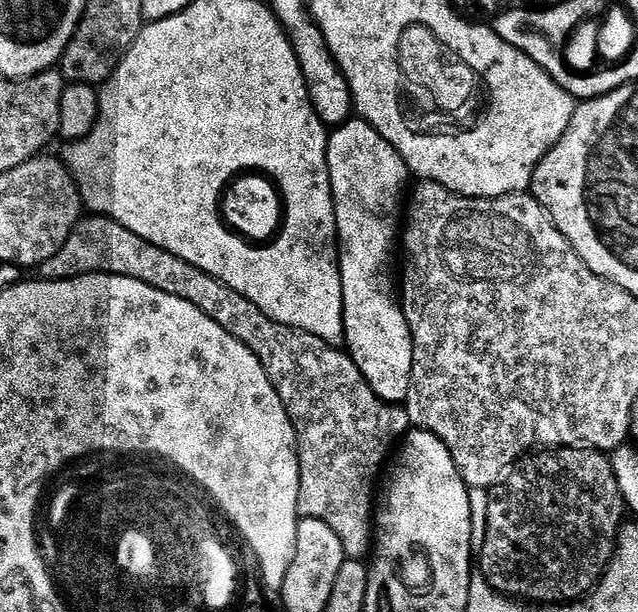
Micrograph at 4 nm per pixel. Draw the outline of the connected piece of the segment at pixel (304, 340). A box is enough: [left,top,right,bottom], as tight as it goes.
[39,214,389,407]

